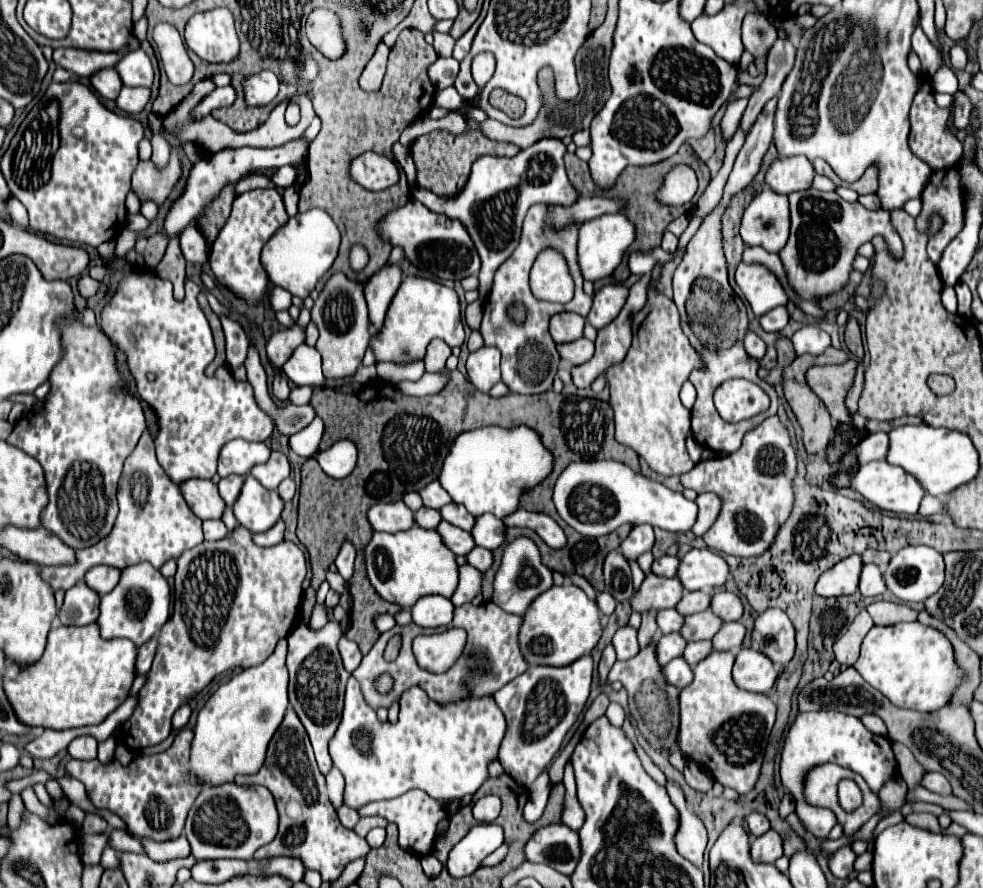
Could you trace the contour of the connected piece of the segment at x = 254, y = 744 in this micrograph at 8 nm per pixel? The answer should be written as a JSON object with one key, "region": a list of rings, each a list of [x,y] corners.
{"region":[[[287,639],[279,641],[275,653],[261,665],[249,667],[235,675],[231,681],[221,685],[205,707],[199,711],[197,725],[195,725],[195,739],[191,745],[191,773],[205,781],[207,785],[221,785],[225,781],[233,781],[235,773],[257,773],[261,769],[261,761],[265,761],[265,749],[281,725],[283,715],[289,706],[288,683],[289,673],[286,667]]]}

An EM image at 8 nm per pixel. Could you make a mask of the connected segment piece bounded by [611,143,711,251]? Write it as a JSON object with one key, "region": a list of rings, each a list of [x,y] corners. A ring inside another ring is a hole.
{"region":[[[683,143],[681,149],[679,149],[673,157],[669,157],[669,159],[665,159],[665,161],[659,161],[659,163],[655,163],[655,165],[647,165],[647,167],[629,165],[629,167],[621,173],[621,177],[619,177],[619,181],[617,181],[617,187],[613,189],[611,197],[619,197],[619,199],[625,203],[625,207],[621,209],[621,213],[625,213],[629,219],[633,219],[637,237],[635,237],[635,241],[633,241],[633,245],[631,245],[631,251],[647,251],[647,249],[659,245],[665,227],[667,227],[673,219],[677,219],[677,217],[683,215],[683,213],[689,213],[689,211],[695,207],[697,199],[703,195],[705,187],[709,185],[709,179],[711,179],[711,177],[709,177],[707,165],[695,155],[695,151],[691,149],[689,143]],[[677,163],[687,163],[687,165],[691,165],[691,167],[695,169],[695,173],[697,173],[697,177],[699,177],[699,189],[697,189],[693,201],[689,201],[689,203],[685,203],[685,205],[681,205],[681,207],[663,207],[663,205],[657,205],[655,191],[657,191],[659,185],[661,185],[661,175],[665,175],[665,173],[667,173],[673,165],[677,165]]]}

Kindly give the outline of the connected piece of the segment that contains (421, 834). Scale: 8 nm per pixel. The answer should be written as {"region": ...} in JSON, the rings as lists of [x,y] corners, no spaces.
{"region":[[[411,789],[407,793],[403,793],[401,797],[395,799],[383,799],[383,801],[373,801],[367,803],[363,807],[357,809],[359,817],[371,817],[371,815],[379,815],[391,823],[395,823],[399,827],[399,845],[415,855],[429,855],[433,849],[433,843],[437,839],[437,823],[445,817],[451,817],[453,813],[457,813],[457,805],[459,801],[433,801],[427,793],[421,793],[417,789]]]}

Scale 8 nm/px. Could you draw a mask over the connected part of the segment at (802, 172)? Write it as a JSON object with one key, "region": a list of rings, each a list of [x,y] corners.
{"region":[[[793,155],[793,157],[777,157],[765,173],[765,183],[775,193],[789,195],[793,191],[809,189],[813,177],[815,171],[811,161],[805,155]]]}

